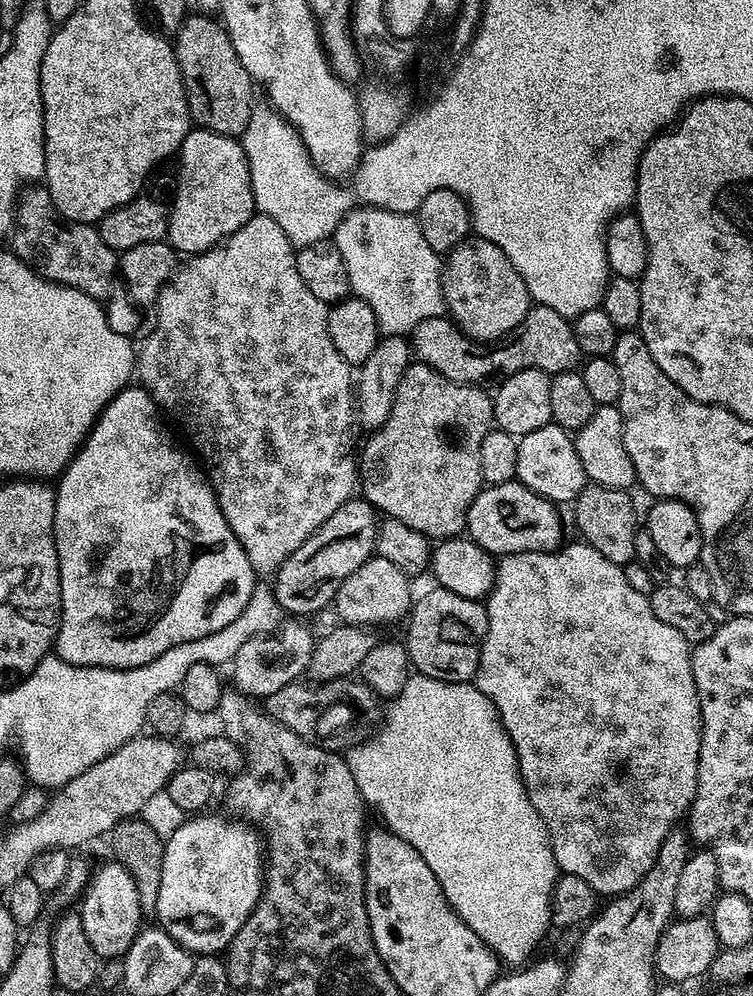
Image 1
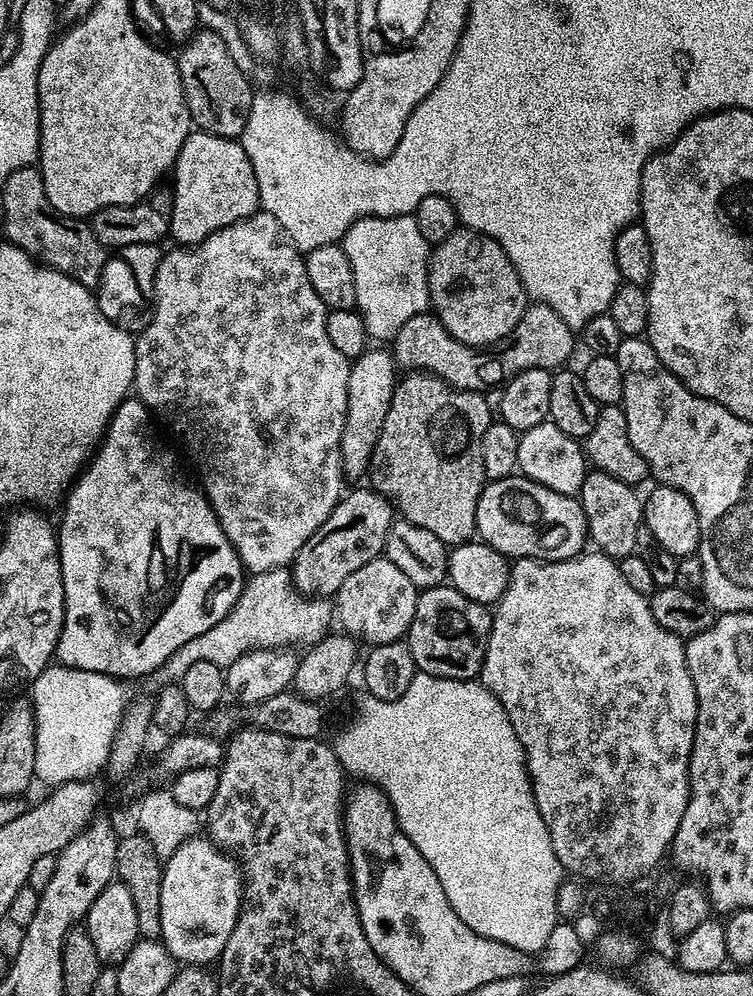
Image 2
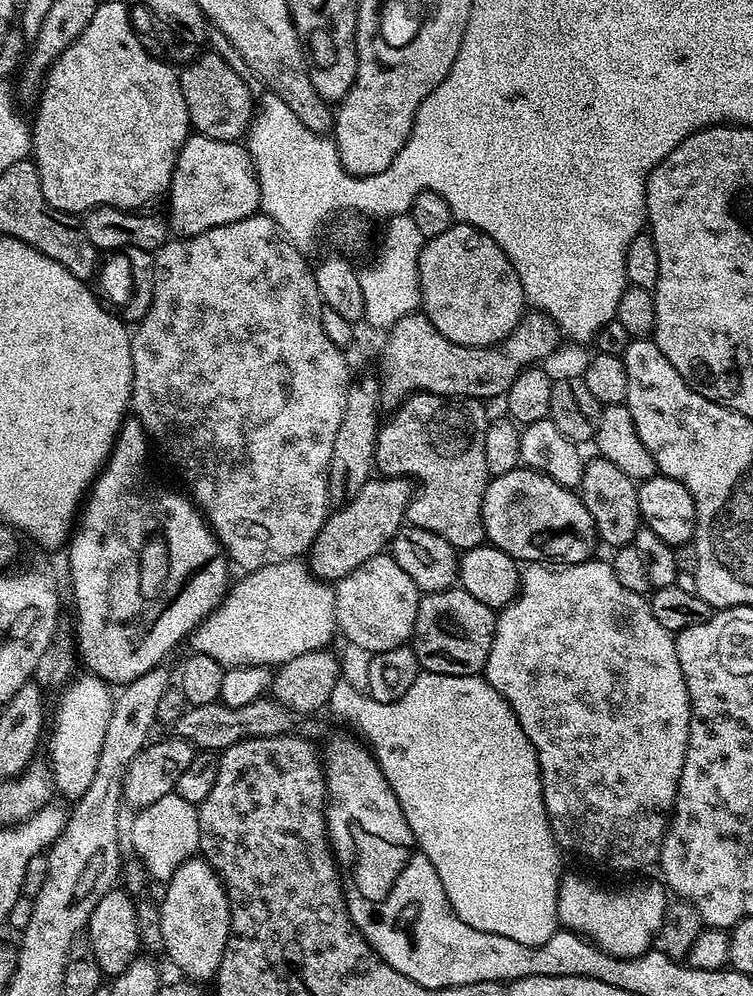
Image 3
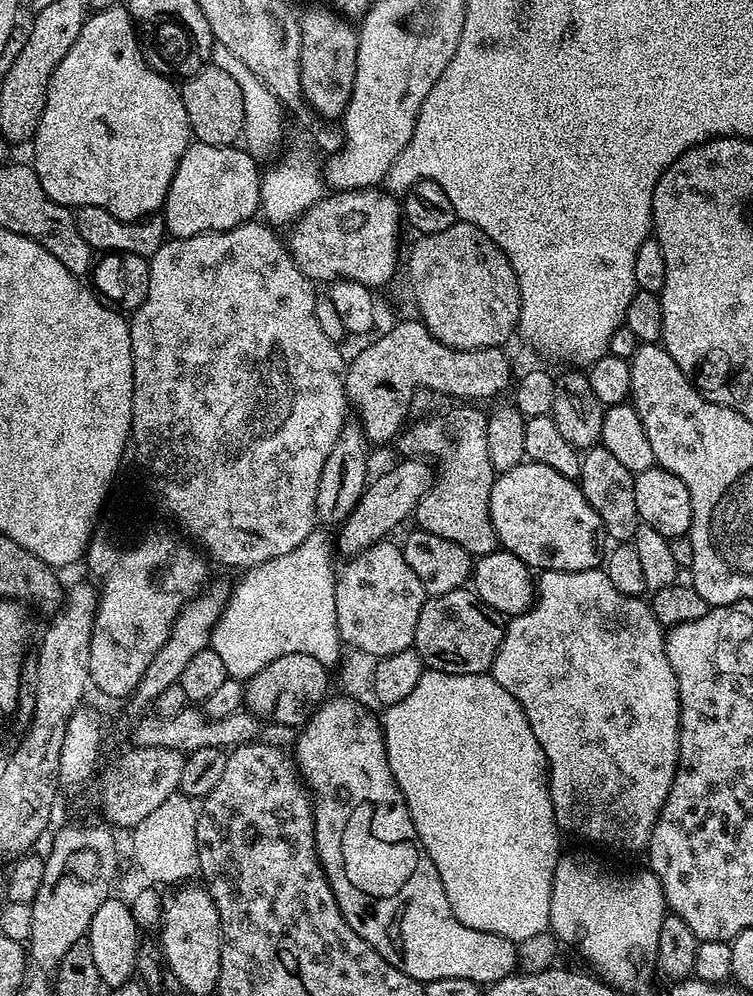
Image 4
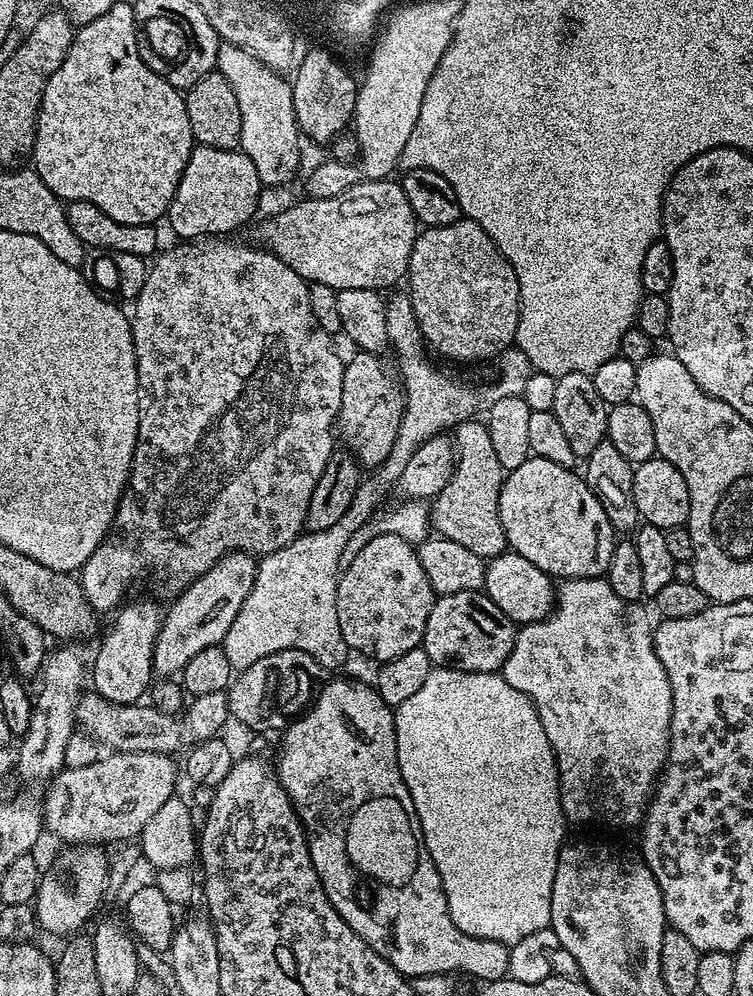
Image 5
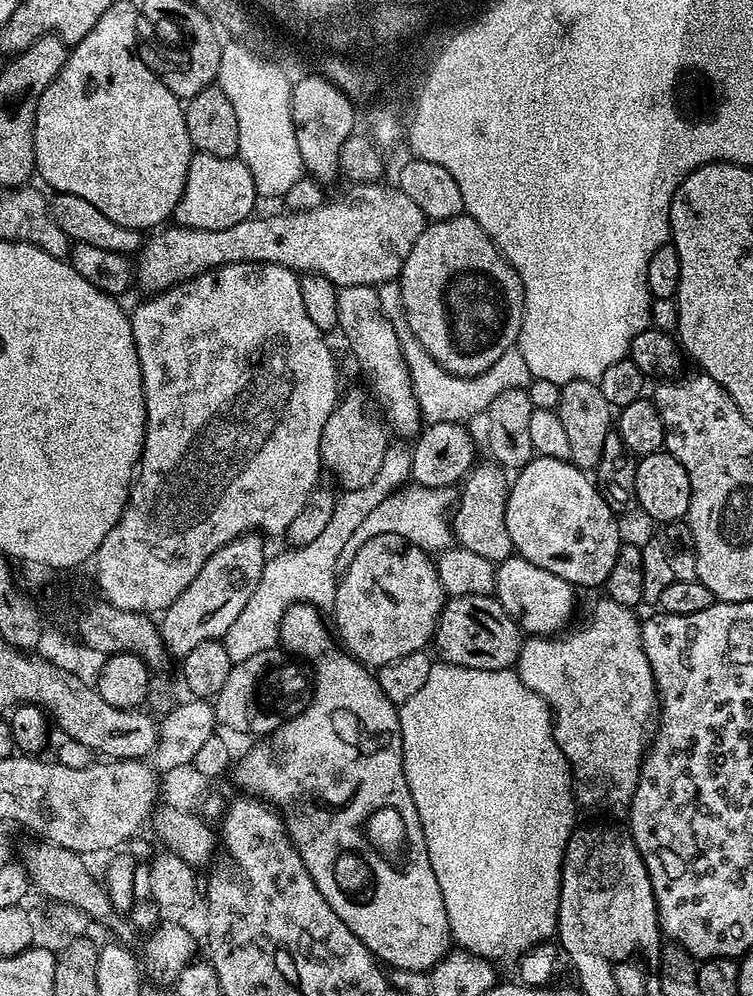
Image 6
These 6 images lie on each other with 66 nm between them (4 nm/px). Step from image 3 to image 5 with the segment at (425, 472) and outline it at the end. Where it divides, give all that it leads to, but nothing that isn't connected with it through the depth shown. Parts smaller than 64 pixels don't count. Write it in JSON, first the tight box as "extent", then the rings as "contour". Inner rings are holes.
{"extent":[430,419,509,558],"contour":[[[483,419],[467,420],[454,429],[456,469],[446,486],[430,504],[432,527],[450,542],[467,546],[474,554],[491,558],[509,551],[506,530],[502,530],[500,495],[506,470],[494,454],[488,425]]]}

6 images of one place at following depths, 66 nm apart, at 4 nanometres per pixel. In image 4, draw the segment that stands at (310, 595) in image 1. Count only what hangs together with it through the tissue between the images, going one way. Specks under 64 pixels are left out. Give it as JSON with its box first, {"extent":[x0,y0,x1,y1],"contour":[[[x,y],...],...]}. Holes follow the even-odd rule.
{"extent":[334,458,434,558],"contour":[[[404,458],[401,464],[393,466],[389,472],[384,472],[380,477],[373,479],[364,489],[358,506],[346,517],[343,524],[339,525],[334,536],[334,548],[344,558],[351,558],[375,544],[381,543],[404,519],[411,517],[420,499],[432,488],[434,468],[424,458]]]}

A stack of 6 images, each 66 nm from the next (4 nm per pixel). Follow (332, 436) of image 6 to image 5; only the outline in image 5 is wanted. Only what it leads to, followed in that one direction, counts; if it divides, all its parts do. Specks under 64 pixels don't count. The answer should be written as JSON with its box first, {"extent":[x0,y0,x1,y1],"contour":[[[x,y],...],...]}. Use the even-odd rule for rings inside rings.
{"extent":[338,351,404,470],"contour":[[[357,351],[355,355],[344,366],[338,432],[348,443],[345,444],[347,451],[365,469],[375,470],[386,462],[390,450],[394,450],[394,438],[398,438],[398,426],[404,417],[404,385],[397,373],[393,369],[392,373],[380,361],[377,353]]]}

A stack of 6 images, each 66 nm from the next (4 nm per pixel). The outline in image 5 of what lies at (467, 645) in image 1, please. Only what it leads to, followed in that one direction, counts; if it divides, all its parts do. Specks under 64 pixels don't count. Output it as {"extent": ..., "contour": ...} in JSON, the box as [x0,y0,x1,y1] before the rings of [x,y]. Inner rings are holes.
{"extent":[423,591,518,672],"contour":[[[483,591],[463,592],[462,594],[446,594],[437,596],[430,610],[430,618],[426,618],[423,649],[430,662],[437,668],[453,668],[463,672],[500,672],[506,658],[510,658],[510,650],[514,650],[514,642],[518,628],[512,619],[484,595]]]}

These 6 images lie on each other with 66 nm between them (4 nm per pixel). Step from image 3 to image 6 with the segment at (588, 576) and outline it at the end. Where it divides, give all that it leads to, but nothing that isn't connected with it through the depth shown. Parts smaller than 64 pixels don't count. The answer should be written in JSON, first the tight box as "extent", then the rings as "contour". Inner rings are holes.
{"extent":[514,598,658,812],"contour":[[[601,598],[596,605],[588,612],[588,617],[571,630],[563,634],[554,636],[533,636],[525,639],[520,645],[520,657],[516,660],[514,671],[522,678],[530,690],[534,690],[548,704],[548,709],[552,711],[552,737],[556,739],[557,746],[562,750],[562,754],[568,760],[568,765],[572,771],[572,783],[574,785],[574,795],[576,803],[581,809],[601,808],[604,812],[616,812],[627,809],[628,803],[634,798],[634,790],[640,781],[640,767],[644,761],[644,753],[648,751],[648,745],[652,738],[652,733],[656,727],[658,719],[658,697],[656,694],[656,683],[654,674],[650,670],[650,662],[646,658],[646,650],[642,646],[642,630],[640,629],[641,617],[636,617],[637,613],[633,609],[622,606],[618,602]]]}

